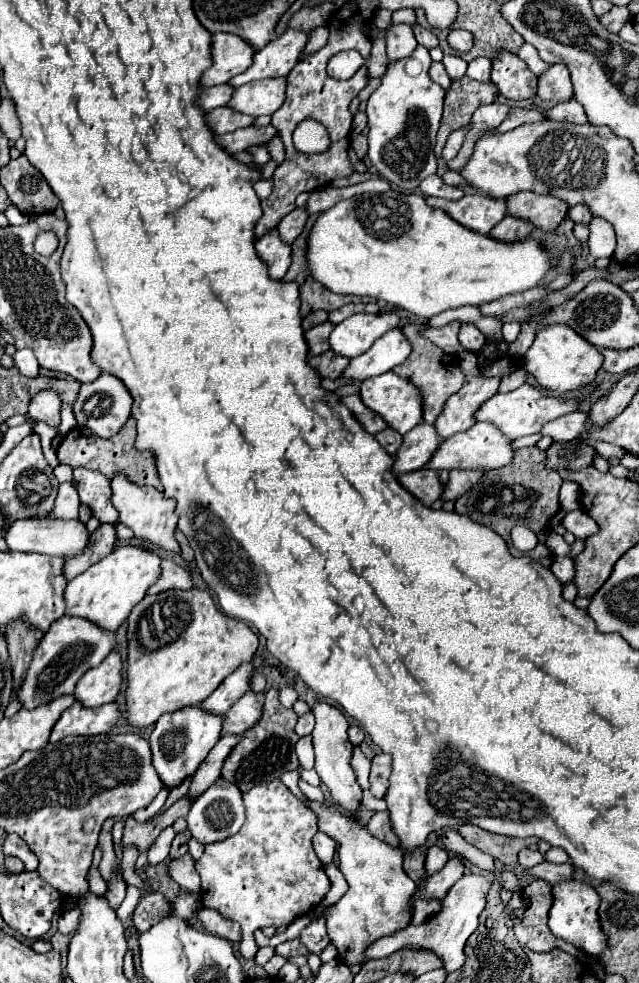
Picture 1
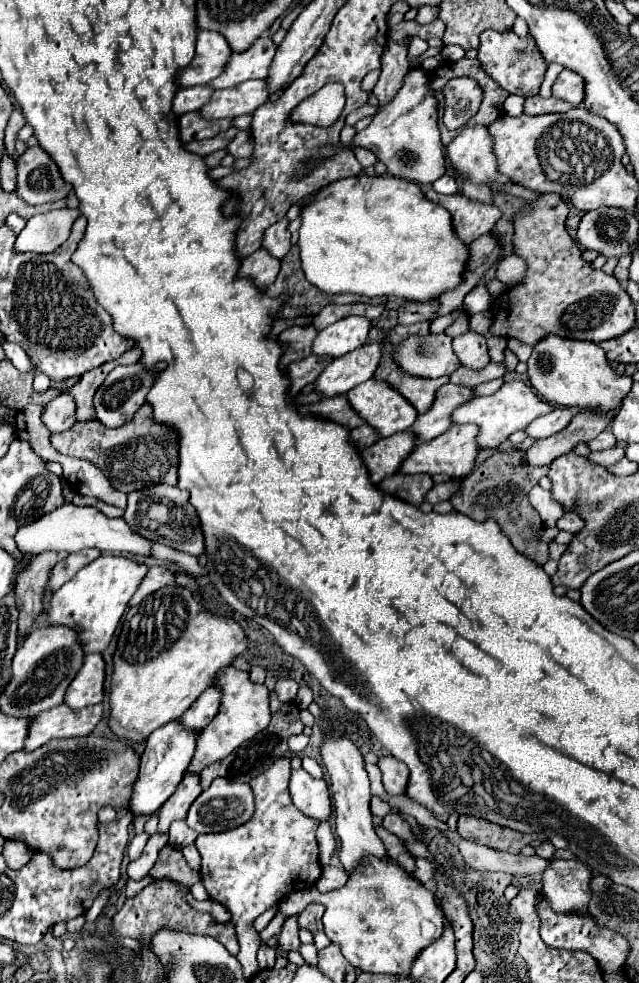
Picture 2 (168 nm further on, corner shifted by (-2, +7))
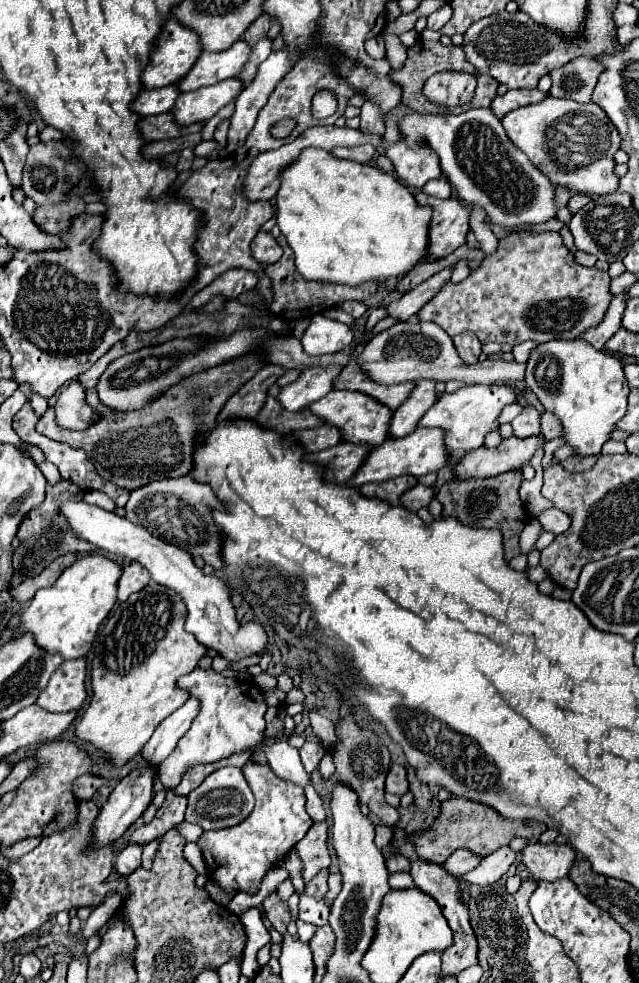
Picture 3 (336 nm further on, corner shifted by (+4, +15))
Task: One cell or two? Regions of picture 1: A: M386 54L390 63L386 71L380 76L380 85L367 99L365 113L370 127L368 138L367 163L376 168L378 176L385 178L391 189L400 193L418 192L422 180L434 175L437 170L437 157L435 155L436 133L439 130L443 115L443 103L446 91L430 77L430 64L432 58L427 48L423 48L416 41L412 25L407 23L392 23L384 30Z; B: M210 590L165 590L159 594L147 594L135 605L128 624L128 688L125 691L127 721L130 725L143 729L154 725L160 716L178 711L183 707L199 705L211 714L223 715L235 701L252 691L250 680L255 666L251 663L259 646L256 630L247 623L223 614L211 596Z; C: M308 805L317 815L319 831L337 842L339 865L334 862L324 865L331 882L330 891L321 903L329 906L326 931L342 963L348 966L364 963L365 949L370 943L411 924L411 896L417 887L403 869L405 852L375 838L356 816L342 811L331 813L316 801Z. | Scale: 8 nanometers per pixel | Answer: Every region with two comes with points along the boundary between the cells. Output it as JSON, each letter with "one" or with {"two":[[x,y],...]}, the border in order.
{"A":{"two":[[419,45],[409,55],[390,61]]},"B":{"two":[[250,662],[242,663],[198,704]]},"C":{"two":[[339,865],[339,870],[348,884],[348,888],[329,907]]}}

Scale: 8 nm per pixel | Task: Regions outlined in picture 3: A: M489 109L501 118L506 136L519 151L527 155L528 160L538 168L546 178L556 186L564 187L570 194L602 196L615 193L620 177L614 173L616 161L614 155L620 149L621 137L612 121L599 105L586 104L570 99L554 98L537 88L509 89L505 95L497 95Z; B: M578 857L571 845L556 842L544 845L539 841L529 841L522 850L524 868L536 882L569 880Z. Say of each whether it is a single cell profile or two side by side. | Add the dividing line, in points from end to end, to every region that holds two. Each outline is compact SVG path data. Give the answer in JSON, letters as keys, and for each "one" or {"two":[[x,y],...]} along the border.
{"A":{"two":[[548,95],[544,100],[519,106],[500,117]]},"B":"one"}

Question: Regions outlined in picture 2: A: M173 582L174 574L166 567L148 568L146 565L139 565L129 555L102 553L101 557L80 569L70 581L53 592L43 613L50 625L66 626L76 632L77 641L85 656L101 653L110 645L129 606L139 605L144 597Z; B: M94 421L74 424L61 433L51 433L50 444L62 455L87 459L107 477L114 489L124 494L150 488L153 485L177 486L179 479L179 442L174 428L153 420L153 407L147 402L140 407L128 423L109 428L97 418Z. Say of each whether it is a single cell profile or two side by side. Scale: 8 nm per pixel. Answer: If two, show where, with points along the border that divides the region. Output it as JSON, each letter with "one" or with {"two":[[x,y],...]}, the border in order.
{"A":{"two":[[148,568],[143,579],[130,597],[129,605]]},"B":"one"}

